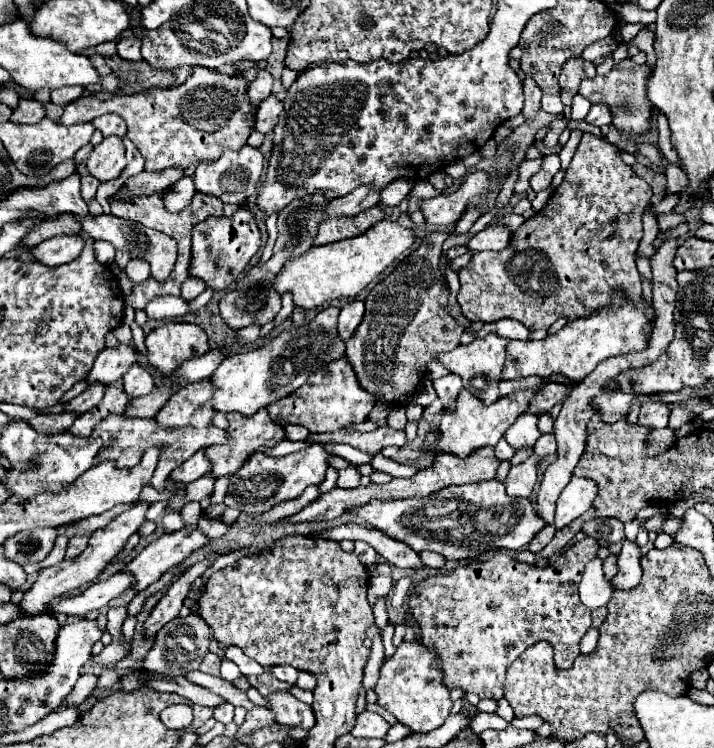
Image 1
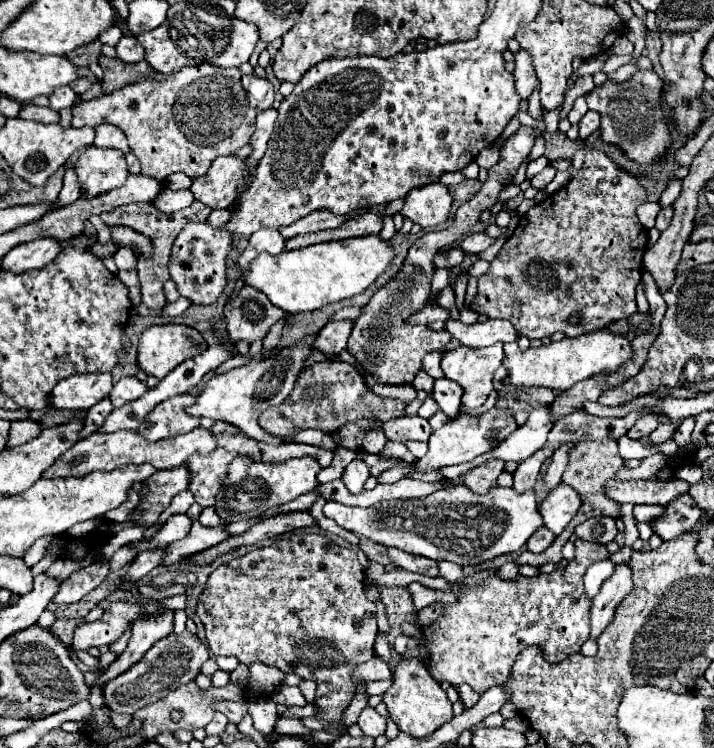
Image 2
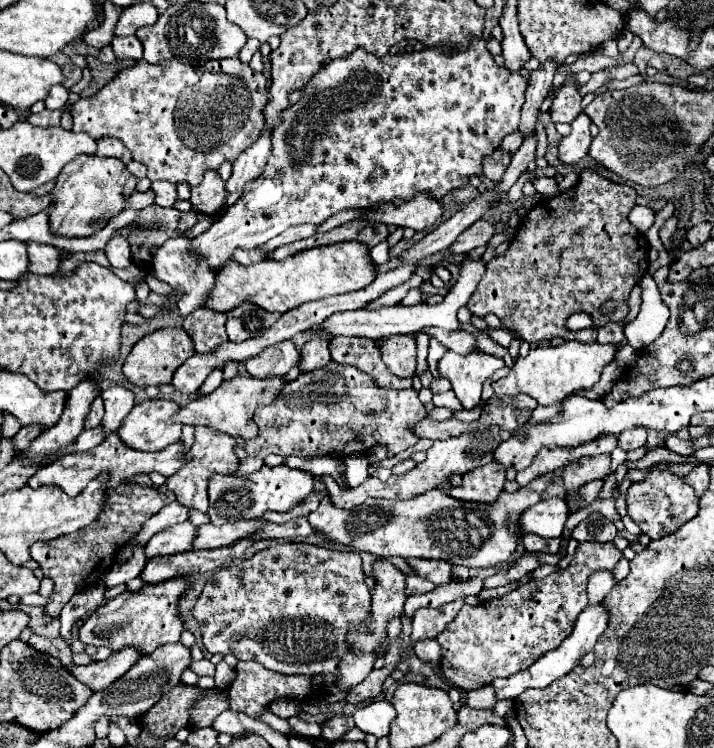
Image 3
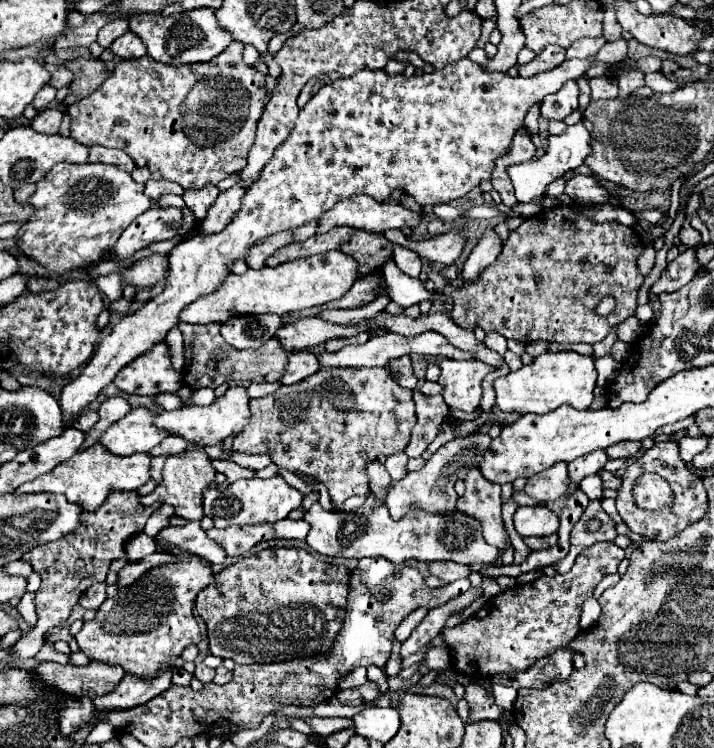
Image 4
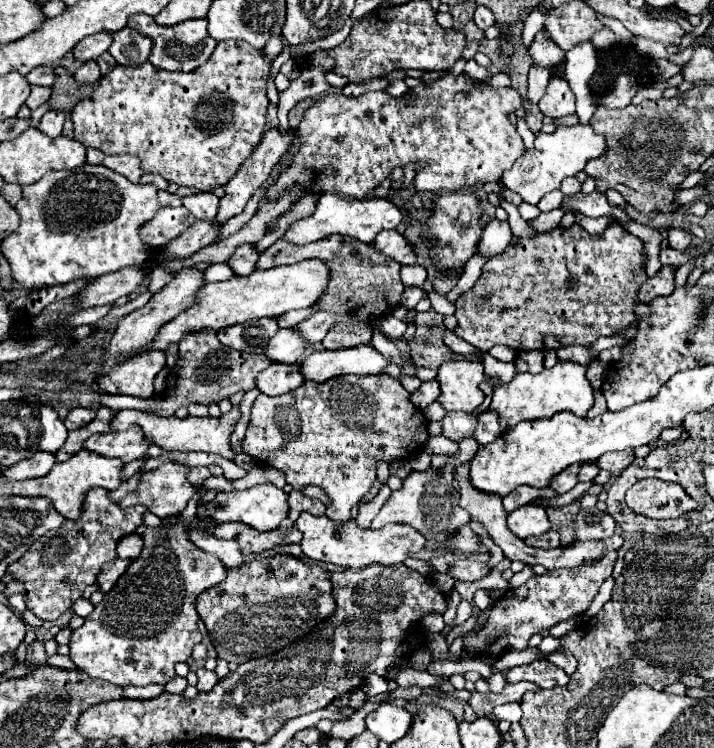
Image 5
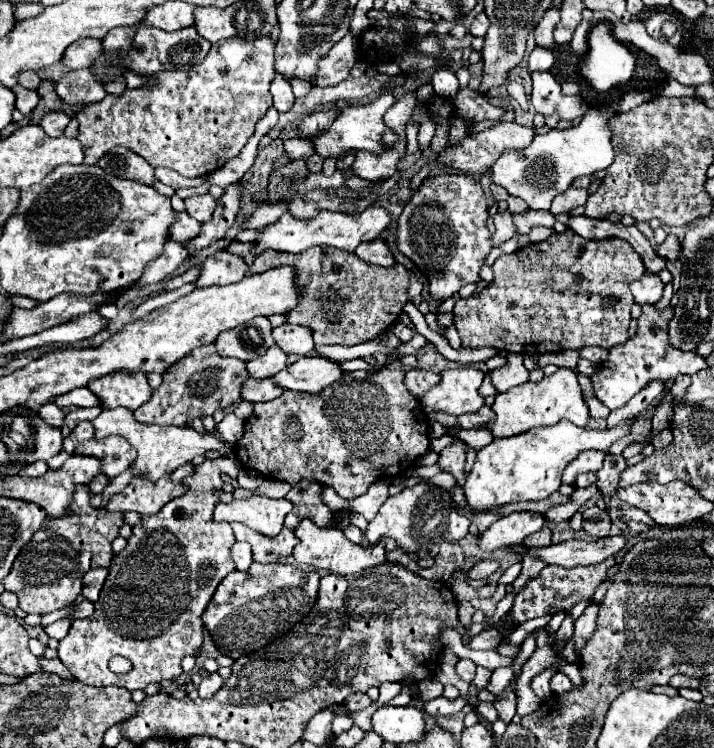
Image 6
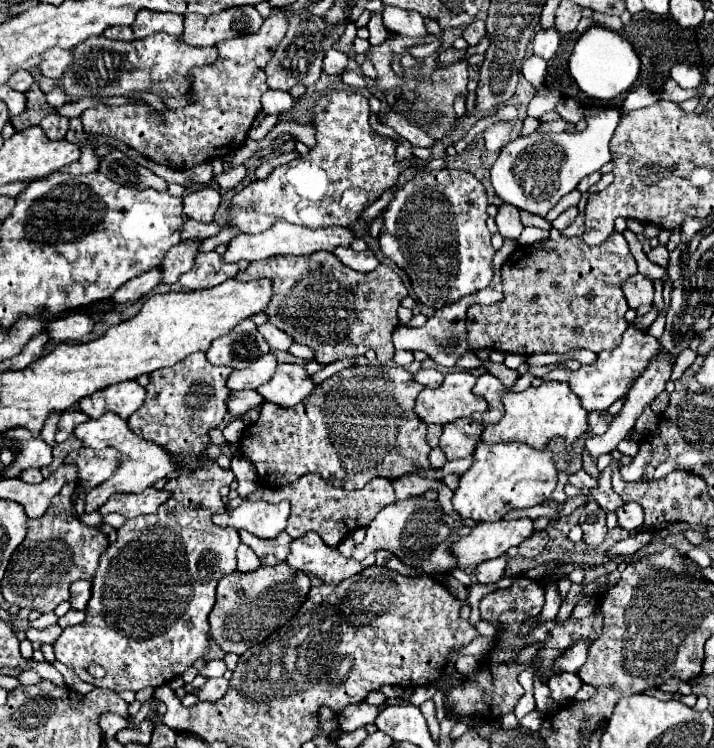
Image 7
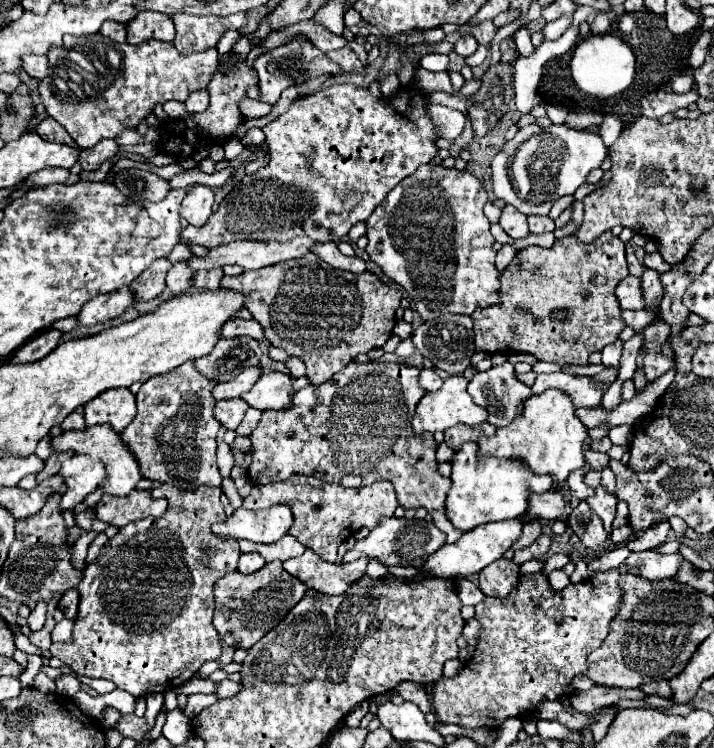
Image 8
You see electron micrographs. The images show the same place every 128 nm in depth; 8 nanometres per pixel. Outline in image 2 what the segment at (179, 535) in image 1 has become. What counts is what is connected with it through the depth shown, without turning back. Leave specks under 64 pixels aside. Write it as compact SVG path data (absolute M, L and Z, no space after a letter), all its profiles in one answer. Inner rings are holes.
M194 522L192 524L192 530L186 538L182 540L176 540L168 546L166 550L166 556L164 556L164 566L170 566L170 564L178 564L182 558L188 558L196 552L202 552L206 548L212 548L216 546L218 542L226 540L230 534L228 534L228 524L220 524L220 526L212 526L212 528L206 528L202 526L200 522Z

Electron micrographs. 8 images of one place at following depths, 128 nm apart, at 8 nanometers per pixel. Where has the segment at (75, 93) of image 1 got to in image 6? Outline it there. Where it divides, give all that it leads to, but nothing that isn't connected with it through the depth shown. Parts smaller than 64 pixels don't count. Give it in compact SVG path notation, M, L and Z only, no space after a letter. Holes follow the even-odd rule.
M16 84L16 88L12 88L12 92L16 94L16 108L22 112L22 114L30 114L32 108L38 104L38 94L34 90L26 90L22 86Z

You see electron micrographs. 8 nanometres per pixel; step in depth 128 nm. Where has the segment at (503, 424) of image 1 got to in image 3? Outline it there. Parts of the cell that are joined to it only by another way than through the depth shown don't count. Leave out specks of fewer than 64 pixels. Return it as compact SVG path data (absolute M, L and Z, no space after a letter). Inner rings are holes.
M490 426L484 430L484 436L474 436L474 434L462 434L458 438L448 438L448 440L438 440L434 442L434 446L426 452L426 460L420 462L414 470L400 474L400 476L390 476L390 480L380 482L378 478L368 478L364 484L360 484L358 488L350 488L350 490L340 490L338 482L330 475L318 476L326 484L328 494L332 504L336 504L336 508L354 508L358 504L362 504L368 498L388 498L388 500L408 500L414 496L420 496L422 492L434 490L434 488L444 488L444 486L452 486L450 478L454 474L466 474L478 466L484 466L488 462L492 462L492 452L498 448L498 444L502 442L500 438L500 428L498 426Z

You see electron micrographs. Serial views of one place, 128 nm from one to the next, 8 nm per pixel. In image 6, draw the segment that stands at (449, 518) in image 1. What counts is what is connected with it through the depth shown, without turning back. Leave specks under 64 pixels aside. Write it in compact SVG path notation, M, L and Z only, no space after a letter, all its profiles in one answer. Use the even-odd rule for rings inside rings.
M588 450L588 452L580 452L580 456L576 456L576 460L572 460L572 464L568 464L568 468L564 470L564 484L574 484L578 474L584 472L598 472L602 468L606 452L596 452L596 450ZM302 520L294 534L300 540L300 544L294 548L294 560L300 564L314 566L316 570L326 570L332 574L350 576L350 574L356 574L356 572L362 572L366 568L372 568L372 566L386 562L384 542L372 544L370 548L362 548L360 544L352 544L350 540L346 540L346 536L340 528L332 528L332 526L330 528L318 528L312 520Z

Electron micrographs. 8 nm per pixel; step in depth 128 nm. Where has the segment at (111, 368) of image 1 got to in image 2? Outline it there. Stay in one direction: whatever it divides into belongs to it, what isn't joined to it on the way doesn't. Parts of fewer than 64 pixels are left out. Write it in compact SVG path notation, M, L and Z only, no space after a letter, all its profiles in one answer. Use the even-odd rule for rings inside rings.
M110 372L106 374L84 374L70 376L68 380L60 380L56 388L52 388L52 400L48 406L56 410L88 410L112 390Z

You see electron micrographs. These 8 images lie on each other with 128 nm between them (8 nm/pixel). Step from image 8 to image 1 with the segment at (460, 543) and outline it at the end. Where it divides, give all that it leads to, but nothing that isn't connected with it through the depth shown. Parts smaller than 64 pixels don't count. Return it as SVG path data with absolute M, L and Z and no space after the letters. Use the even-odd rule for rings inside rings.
M572 478L556 502L554 526L560 530L560 528L568 526L572 520L576 520L578 516L582 516L594 502L596 494L598 494L598 490L592 480Z

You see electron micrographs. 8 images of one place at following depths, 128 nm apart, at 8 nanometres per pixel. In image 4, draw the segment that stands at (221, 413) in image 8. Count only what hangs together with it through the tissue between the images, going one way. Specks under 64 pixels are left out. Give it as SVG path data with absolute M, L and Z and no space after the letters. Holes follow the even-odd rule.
M296 352L288 358L288 368L284 370L280 384L282 386L296 384L296 382L300 382L316 372L318 372L318 356L312 352Z

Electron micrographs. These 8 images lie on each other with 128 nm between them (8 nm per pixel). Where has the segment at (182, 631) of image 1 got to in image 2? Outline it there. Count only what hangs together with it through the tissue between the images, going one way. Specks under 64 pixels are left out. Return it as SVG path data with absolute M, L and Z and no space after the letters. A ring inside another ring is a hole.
M188 630L182 632L180 636L176 636L172 632L166 638L158 640L146 652L146 656L140 662L136 662L130 670L126 670L118 678L104 684L104 688L102 688L104 706L116 706L116 712L134 714L136 710L164 698L172 690L176 690L180 686L180 682L188 684L190 680L194 680L196 674L200 672L200 666L204 660L208 660L208 648L204 646L204 642L200 638L192 636Z

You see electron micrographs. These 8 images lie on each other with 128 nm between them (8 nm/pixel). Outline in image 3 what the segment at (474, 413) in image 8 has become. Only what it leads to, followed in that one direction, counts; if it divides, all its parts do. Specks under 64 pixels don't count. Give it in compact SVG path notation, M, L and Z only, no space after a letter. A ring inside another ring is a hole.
M446 352L438 364L438 372L440 376L448 378L450 384L452 384L452 392L456 394L456 398L460 400L460 404L466 408L466 410L472 410L474 406L480 404L480 392L482 392L482 384L498 370L504 366L504 360L500 358L494 358L490 354L484 354L484 352L470 352L468 356L460 356L456 352Z

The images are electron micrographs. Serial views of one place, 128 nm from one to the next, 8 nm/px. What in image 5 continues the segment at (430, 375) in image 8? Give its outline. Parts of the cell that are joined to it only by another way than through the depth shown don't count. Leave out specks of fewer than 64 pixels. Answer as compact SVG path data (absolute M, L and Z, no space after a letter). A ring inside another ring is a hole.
M428 380L428 382L422 382L422 386L410 396L412 404L416 404L418 408L426 408L428 404L432 404L436 398L440 396L440 388L438 388L438 380Z

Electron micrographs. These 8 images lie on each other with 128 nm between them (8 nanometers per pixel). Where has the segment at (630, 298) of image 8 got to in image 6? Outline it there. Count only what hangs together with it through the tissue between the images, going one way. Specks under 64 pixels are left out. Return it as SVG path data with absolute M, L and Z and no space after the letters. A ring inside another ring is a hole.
M644 274L642 278L638 278L636 282L630 284L630 290L634 294L636 304L640 304L640 306L656 304L662 298L664 284L660 282L660 278L656 274Z

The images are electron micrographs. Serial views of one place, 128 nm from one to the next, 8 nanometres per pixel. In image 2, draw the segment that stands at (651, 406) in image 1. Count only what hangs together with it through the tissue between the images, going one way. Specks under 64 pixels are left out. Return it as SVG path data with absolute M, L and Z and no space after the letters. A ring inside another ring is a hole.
M644 414L638 418L638 422L628 430L626 436L630 436L632 440L640 440L642 436L648 436L650 432L654 432L658 426L658 418L652 414Z

